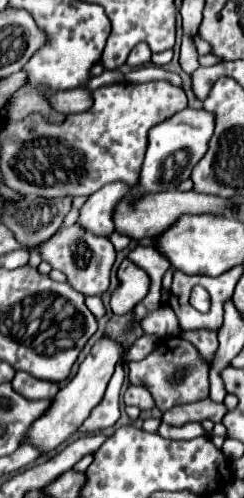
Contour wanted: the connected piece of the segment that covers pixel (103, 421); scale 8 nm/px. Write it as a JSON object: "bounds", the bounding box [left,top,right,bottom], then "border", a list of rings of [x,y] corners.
{"bounds":[81,359,125,433],"border":[[[119,359],[119,365],[115,367],[115,373],[113,373],[113,377],[111,377],[111,381],[107,385],[103,401],[91,411],[91,415],[81,425],[83,433],[95,433],[95,431],[107,429],[119,419],[119,393],[121,393],[123,379],[125,379],[123,359]]]}

